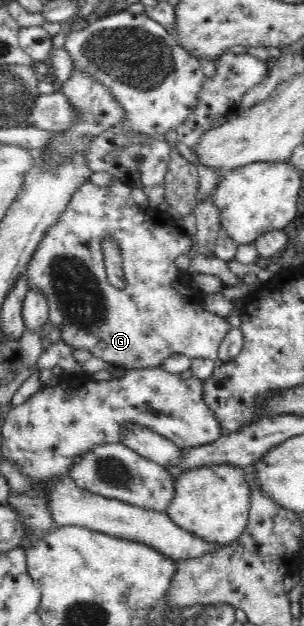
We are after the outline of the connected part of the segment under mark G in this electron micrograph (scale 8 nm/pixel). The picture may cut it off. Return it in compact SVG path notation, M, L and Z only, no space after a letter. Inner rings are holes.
M116 179L109 185L109 187L99 187L90 182L85 182L77 192L73 195L71 202L67 205L67 209L63 211L61 217L59 217L55 225L51 225L47 229L47 233L44 235L39 247L35 250L32 260L29 262L26 276L28 286L30 289L38 289L48 301L48 316L54 327L59 327L61 330L62 340L70 345L73 349L86 349L91 352L93 357L99 357L103 361L107 361L117 367L122 366L125 370L139 369L149 367L160 367L163 365L163 361L171 355L187 355L187 357L201 358L201 359L217 359L219 345L223 341L223 338L227 335L227 332L232 328L229 325L227 317L221 317L220 315L214 315L210 311L205 309L187 309L187 299L183 299L183 293L179 293L179 289L175 289L177 285L173 285L173 281L177 279L177 265L175 259L181 255L181 253L188 253L193 245L196 245L196 238L188 236L186 231L183 231L183 227L180 226L178 219L173 218L168 210L156 210L156 209L142 209L135 204L133 198L131 198L132 187L123 183L121 180ZM105 237L112 237L116 243L118 243L121 257L122 257L122 270L125 278L125 287L118 288L109 283L108 275L106 274L106 267L103 255L103 239Z

